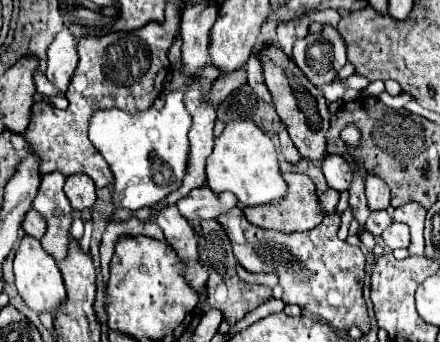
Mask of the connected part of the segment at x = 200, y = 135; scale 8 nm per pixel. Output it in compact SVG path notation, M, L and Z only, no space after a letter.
M193 82L189 90L185 92L185 104L187 110L193 116L193 126L189 132L189 170L185 176L185 182L177 194L169 194L165 202L155 204L153 208L175 204L179 198L187 196L195 186L201 186L205 180L205 160L213 150L213 122L215 122L215 106L207 106L201 102L201 96L205 90L209 90L211 82Z

